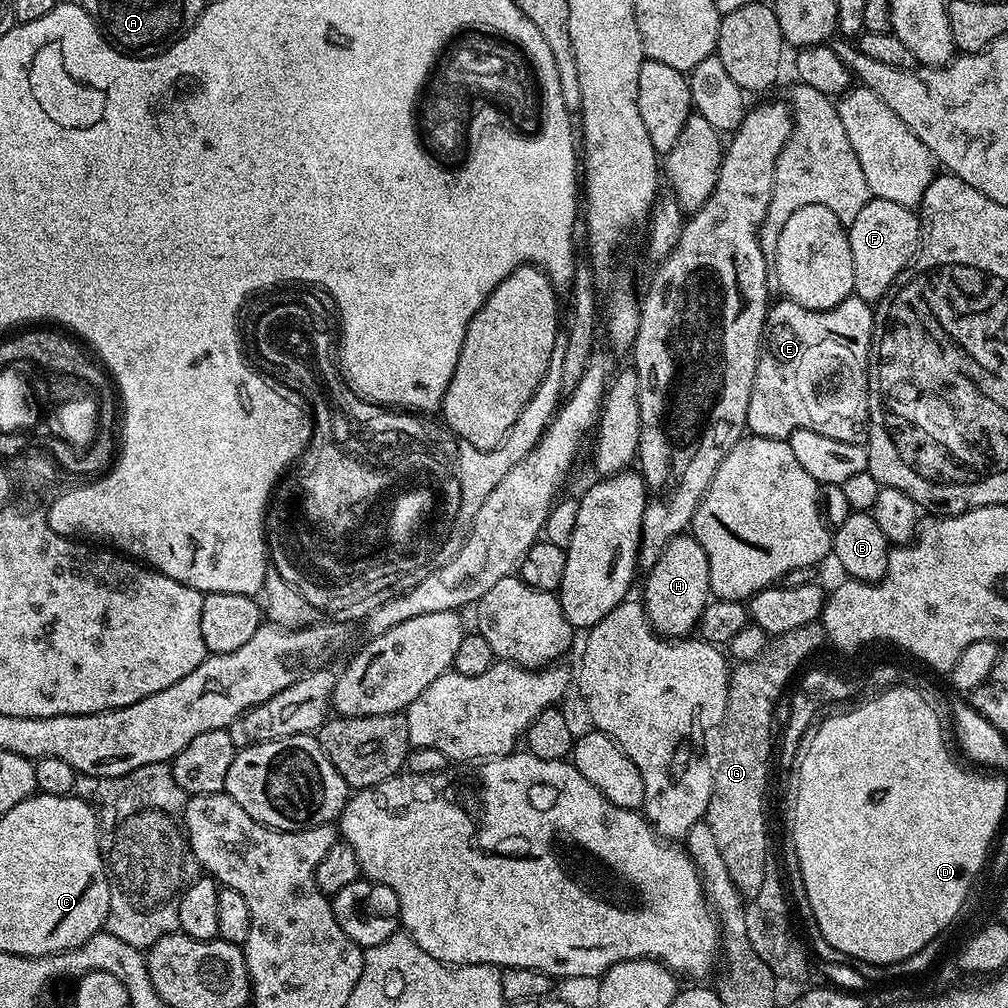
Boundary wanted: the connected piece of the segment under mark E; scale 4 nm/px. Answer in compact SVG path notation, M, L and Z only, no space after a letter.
M858 295L847 296L842 302L838 302L836 308L826 310L810 310L806 306L798 306L792 300L780 298L773 303L768 310L768 317L764 323L764 335L760 356L756 358L756 373L754 374L754 386L750 390L750 404L746 410L748 419L747 431L754 436L765 436L782 440L798 430L814 430L818 434L826 434L826 438L838 438L838 442L854 442L864 444L868 434L868 351L872 345L872 314L874 308L867 300Z

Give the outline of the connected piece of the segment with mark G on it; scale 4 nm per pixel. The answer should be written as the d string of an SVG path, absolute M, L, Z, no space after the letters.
M819 623L798 626L775 637L758 658L739 661L731 669L728 678L726 714L704 745L704 758L712 775L712 793L703 820L709 824L718 842L719 853L726 862L734 886L748 898L761 889L761 873L764 869L760 792L770 779L768 763L774 760L772 712L776 701L785 695L784 687L788 679L801 671L800 663L811 652L818 651L820 643L823 645L825 640L823 627Z

